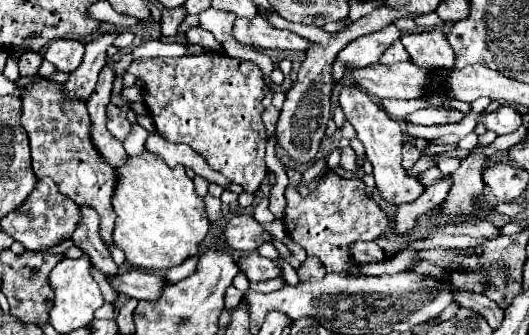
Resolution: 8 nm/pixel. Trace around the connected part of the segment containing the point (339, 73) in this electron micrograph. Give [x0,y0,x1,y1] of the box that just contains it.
[332,25,400,85]

